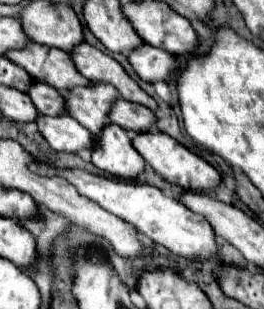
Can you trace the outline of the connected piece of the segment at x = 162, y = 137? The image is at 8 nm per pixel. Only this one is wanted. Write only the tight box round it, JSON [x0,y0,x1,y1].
[133,129,221,191]

